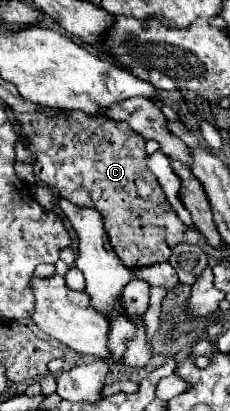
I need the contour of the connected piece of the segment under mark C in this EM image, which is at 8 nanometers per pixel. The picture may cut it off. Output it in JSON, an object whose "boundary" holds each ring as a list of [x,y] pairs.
{"boundary":[[[78,110],[60,116],[16,114],[16,118],[36,154],[34,174],[38,180],[76,206],[96,208],[102,214],[110,244],[126,268],[168,260],[170,248],[180,242],[210,248],[204,236],[188,228],[170,208],[158,180],[146,166],[144,138],[126,122],[112,122]]]}

